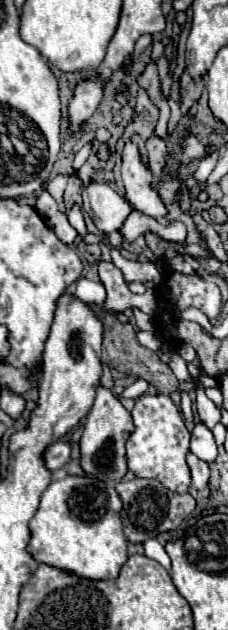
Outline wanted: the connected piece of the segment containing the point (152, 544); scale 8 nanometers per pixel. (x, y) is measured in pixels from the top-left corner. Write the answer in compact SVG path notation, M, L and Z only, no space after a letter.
M147 539L147 541L143 543L143 549L145 549L145 555L147 555L147 557L155 559L157 563L161 563L167 571L171 569L171 559L169 559L167 551L163 549L163 545L161 545L157 539Z

